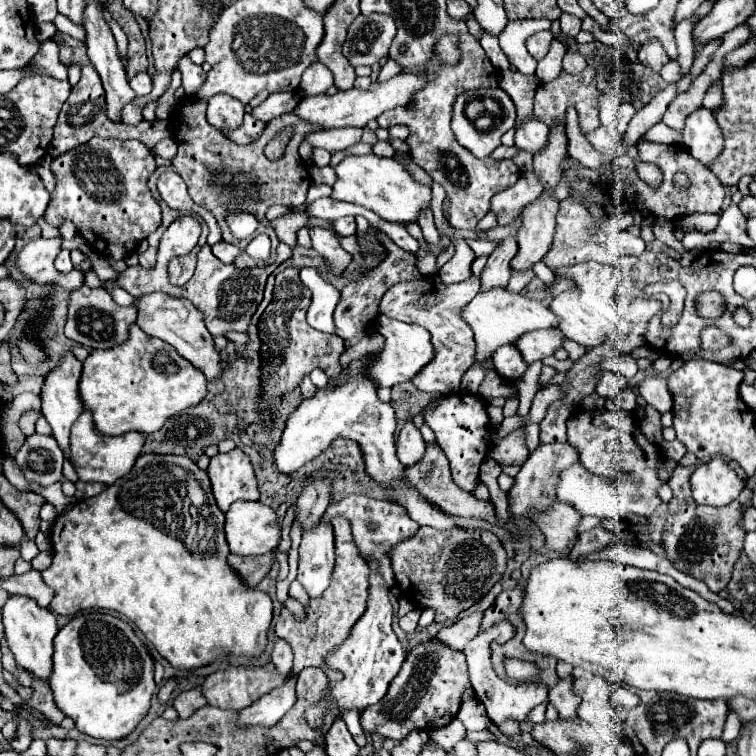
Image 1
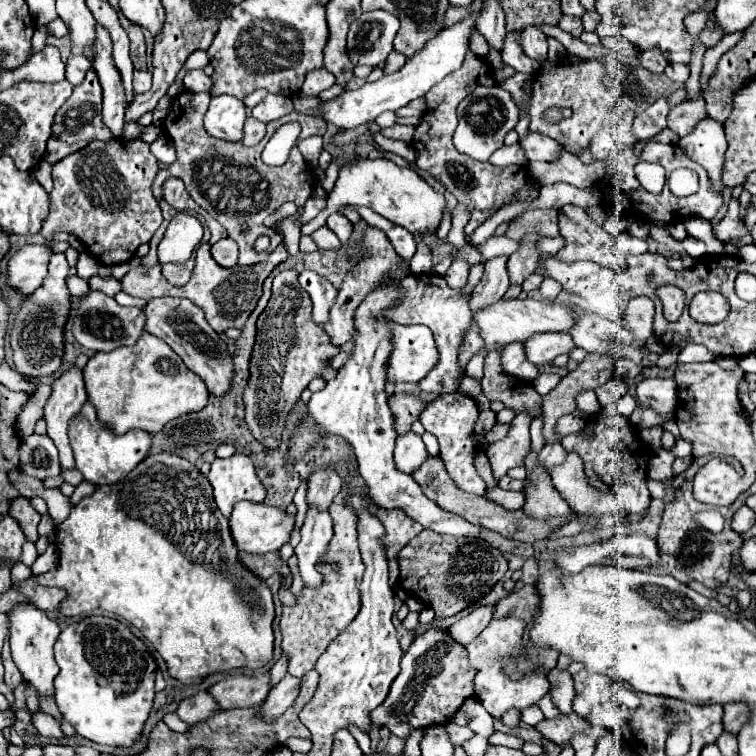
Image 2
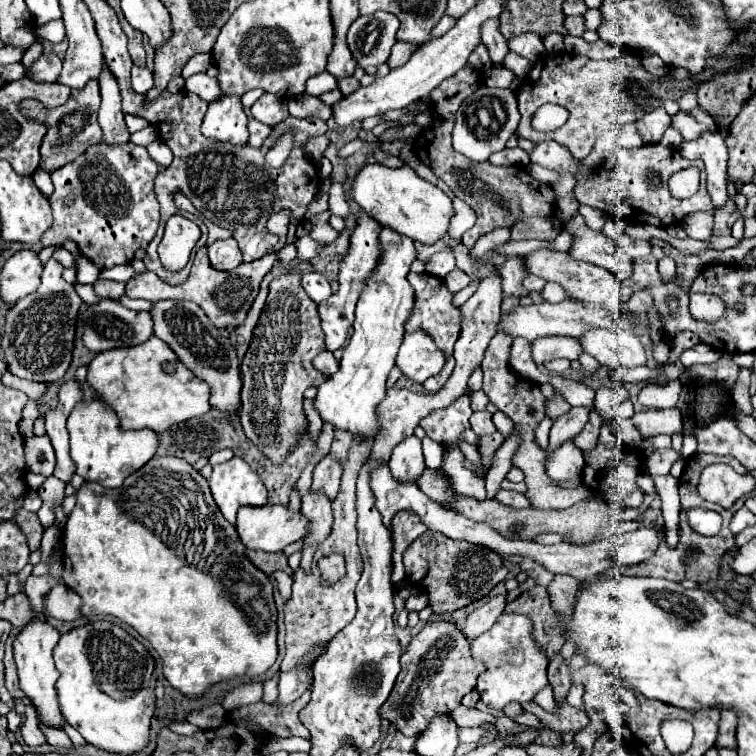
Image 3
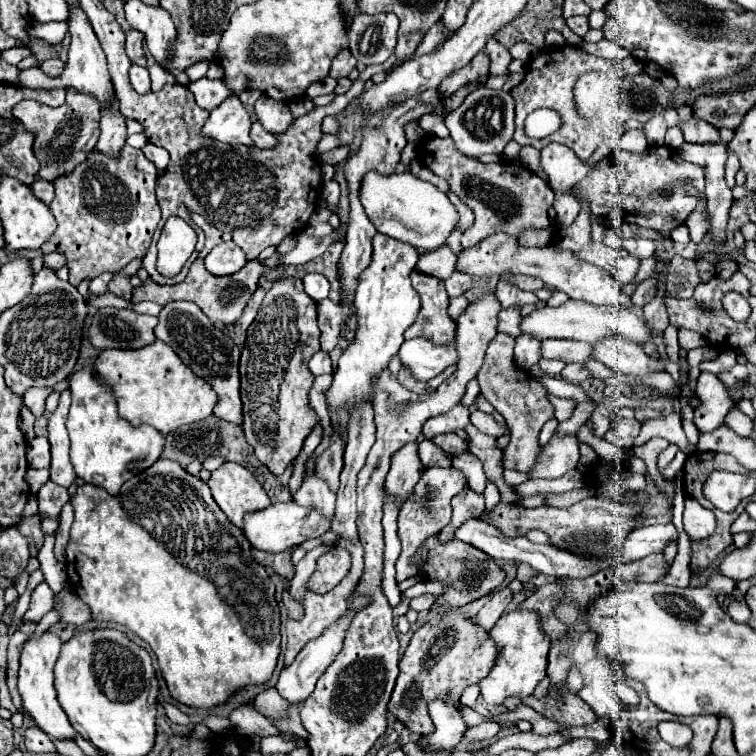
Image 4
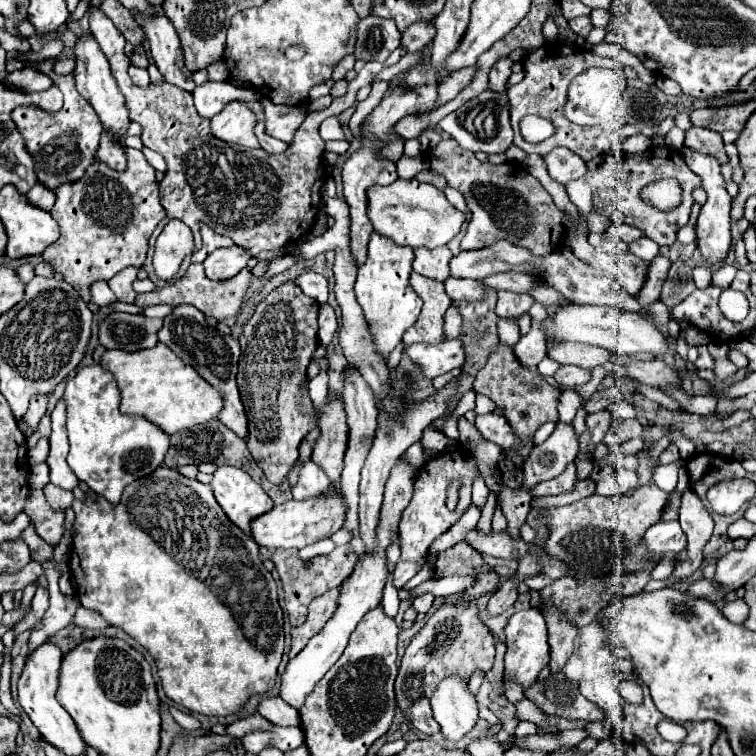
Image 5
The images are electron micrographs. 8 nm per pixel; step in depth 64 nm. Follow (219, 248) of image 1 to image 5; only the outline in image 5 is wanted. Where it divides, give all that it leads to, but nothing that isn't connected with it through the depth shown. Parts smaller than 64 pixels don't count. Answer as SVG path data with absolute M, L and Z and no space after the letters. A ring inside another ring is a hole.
M240 246L220 248L210 254L210 260L204 260L204 270L206 276L212 276L212 280L228 280L236 276L242 268L246 268L250 258L252 256Z

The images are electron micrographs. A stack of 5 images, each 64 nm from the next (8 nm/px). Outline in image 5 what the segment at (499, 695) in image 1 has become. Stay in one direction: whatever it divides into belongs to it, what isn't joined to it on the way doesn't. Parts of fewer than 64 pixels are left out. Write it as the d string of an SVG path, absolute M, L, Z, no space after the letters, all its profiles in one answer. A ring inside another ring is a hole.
M530 608L530 610L522 610L518 614L514 614L506 628L506 666L504 666L504 676L508 680L514 680L518 684L522 684L524 688L528 688L536 678L538 672L548 666L550 662L550 648L548 648L548 630L546 630L546 622L540 610Z

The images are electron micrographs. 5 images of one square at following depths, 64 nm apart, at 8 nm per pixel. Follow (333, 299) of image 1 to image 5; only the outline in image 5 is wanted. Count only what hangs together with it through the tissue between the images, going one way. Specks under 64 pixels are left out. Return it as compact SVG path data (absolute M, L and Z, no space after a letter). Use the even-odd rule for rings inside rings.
M304 272L300 274L296 280L296 286L300 286L300 290L314 298L318 304L324 304L328 300L328 280L322 276L322 274L316 274L316 272Z

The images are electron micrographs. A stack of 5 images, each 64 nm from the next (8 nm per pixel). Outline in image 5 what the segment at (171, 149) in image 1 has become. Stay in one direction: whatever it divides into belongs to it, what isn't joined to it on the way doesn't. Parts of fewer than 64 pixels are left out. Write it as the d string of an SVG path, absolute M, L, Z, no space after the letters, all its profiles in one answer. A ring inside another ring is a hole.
M144 148L144 156L146 156L148 164L150 164L156 172L166 172L166 162L164 162L164 158L162 158L158 152L154 152L154 150L150 150L150 148Z

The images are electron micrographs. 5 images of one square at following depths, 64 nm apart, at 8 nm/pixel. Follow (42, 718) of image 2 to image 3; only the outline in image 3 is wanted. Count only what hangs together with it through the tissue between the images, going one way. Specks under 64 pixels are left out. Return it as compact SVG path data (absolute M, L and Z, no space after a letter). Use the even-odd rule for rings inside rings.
M41 722L39 723L39 727L46 736L46 739L49 744L57 747L57 748L64 748L64 749L71 749L73 748L73 743L67 736L67 734L60 729L55 728L48 728L48 726L44 726Z

